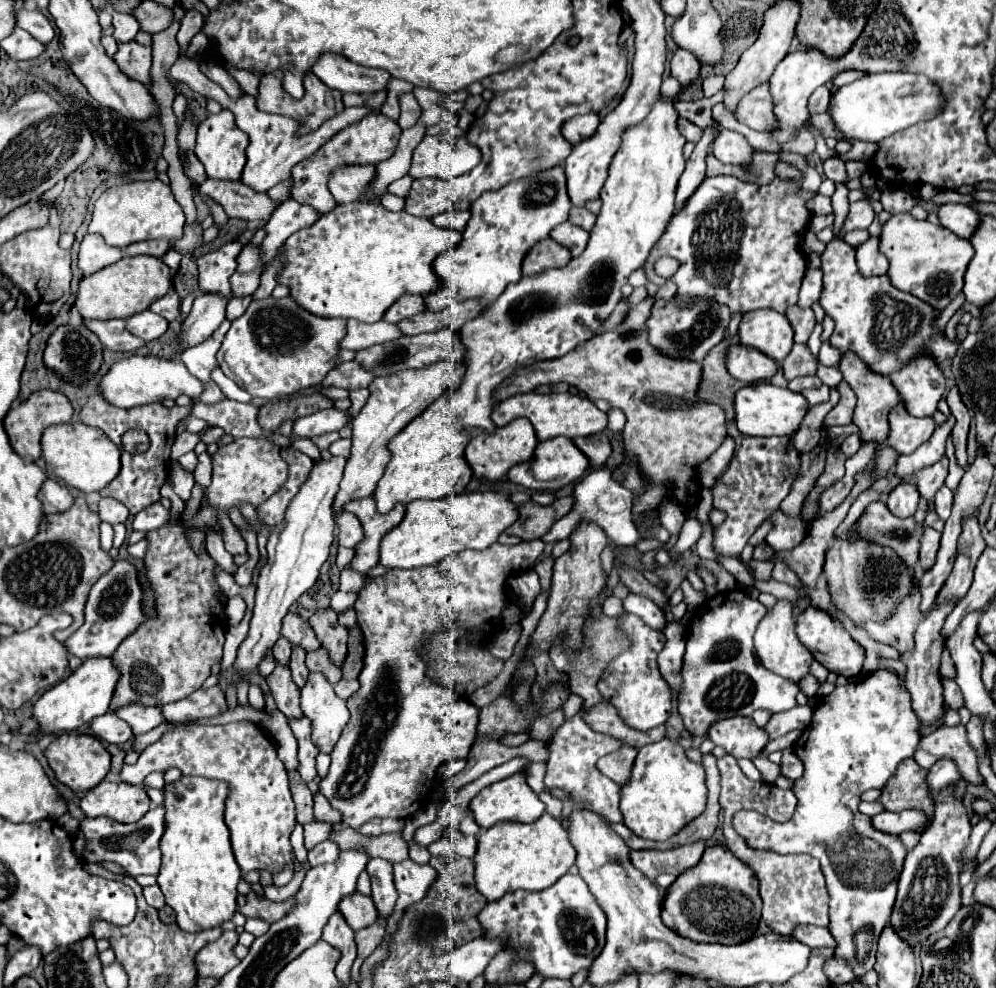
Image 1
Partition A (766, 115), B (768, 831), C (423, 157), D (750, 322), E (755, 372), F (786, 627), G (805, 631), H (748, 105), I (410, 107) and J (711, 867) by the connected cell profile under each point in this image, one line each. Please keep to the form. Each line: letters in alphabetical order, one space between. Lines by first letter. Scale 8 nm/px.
A H
B
C
D
E
F
G
I
J

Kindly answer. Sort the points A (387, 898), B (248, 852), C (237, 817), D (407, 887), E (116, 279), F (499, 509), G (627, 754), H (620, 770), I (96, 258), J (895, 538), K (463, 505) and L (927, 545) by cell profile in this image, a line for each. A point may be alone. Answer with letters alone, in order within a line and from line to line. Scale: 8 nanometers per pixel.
A
B C
D
E
F K
G H
I
J
L

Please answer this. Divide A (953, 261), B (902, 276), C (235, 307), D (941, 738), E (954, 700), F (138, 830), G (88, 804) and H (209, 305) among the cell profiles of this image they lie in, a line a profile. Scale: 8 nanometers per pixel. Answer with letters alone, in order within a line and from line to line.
A B
C
D
E
F
G
H

